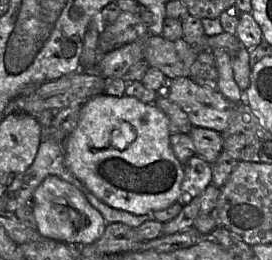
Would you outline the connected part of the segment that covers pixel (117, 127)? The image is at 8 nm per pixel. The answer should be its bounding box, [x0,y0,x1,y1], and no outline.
[64,94,185,215]

